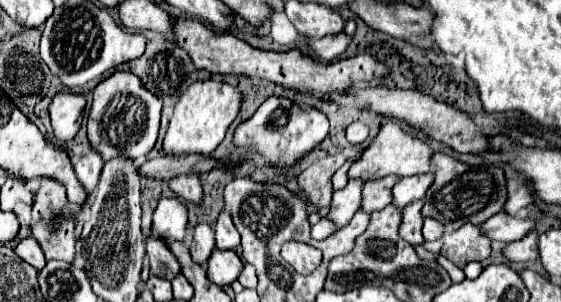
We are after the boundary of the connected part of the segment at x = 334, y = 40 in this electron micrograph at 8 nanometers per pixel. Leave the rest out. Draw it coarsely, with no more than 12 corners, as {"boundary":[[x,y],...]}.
{"boundary":[[344,32],[308,40],[318,60],[334,60],[350,44]]}

